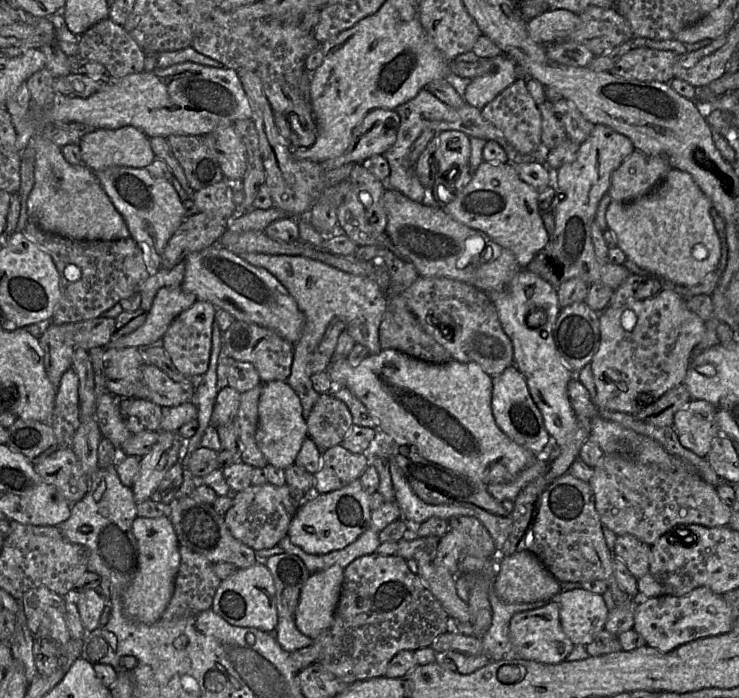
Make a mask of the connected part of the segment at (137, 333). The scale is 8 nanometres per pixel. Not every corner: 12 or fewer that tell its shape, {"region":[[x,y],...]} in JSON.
{"region":[[180,286],[159,289],[143,325],[107,347],[161,345],[171,322],[197,300]]}

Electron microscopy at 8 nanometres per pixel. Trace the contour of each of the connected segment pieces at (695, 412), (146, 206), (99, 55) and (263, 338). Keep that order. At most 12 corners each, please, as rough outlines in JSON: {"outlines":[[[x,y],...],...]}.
{"outlines":[[[691,399],[674,414],[680,444],[702,458],[721,434],[714,408]],[[146,168],[94,172],[150,275],[185,220],[170,181]],[[103,19],[78,40],[83,62],[111,79],[144,70],[147,54],[123,26]],[[235,320],[222,332],[228,358],[251,363],[262,383],[287,381],[293,344]]]}

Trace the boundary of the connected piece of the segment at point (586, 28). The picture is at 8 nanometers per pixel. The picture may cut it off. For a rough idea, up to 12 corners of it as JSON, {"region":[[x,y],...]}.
{"region":[[591,6],[565,38],[595,56],[635,37],[616,8]]}

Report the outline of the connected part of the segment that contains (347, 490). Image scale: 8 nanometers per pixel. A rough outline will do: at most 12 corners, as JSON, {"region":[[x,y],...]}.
{"region":[[357,479],[311,494],[287,535],[308,554],[347,547],[368,530]]}

